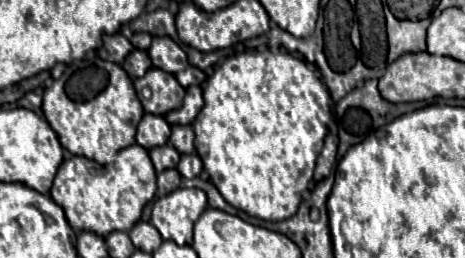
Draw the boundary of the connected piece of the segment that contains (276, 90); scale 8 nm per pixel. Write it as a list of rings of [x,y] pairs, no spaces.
[[[246,50],[224,58],[208,78],[204,88],[204,106],[192,122],[196,152],[224,200],[262,220],[286,220],[298,210],[302,192],[312,180],[316,158],[324,144],[326,126],[318,120],[316,112],[322,108],[331,114],[330,95],[322,80],[307,64],[290,54],[272,54],[270,50]]]

